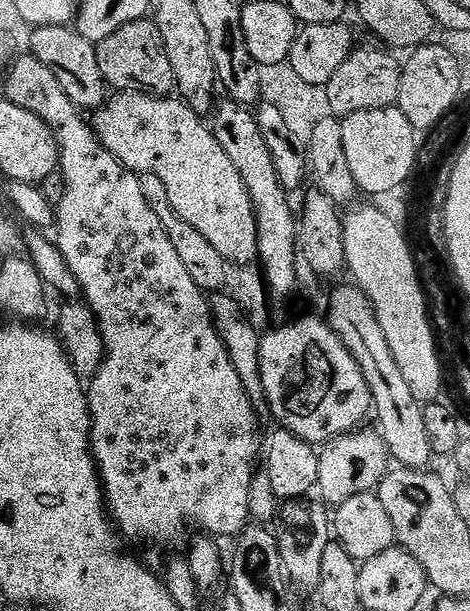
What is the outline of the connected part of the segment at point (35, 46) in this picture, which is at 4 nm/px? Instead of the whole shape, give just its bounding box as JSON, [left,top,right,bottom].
[30,25,109,112]

